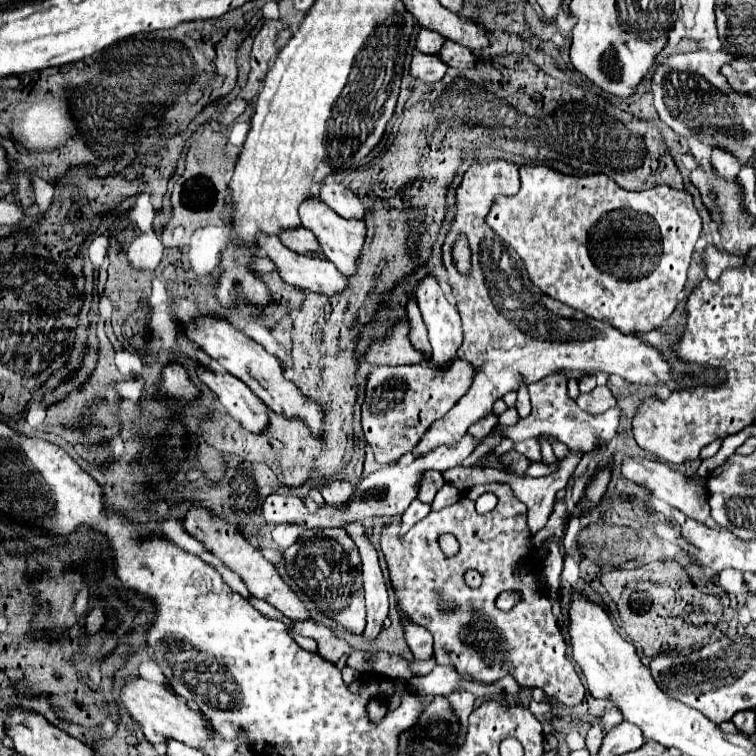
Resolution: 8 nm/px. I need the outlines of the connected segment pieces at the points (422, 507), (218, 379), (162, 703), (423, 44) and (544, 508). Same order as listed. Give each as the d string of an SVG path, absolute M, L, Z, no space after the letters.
M414 499L414 503L410 503L410 507L406 509L406 513L402 515L400 535L404 535L410 527L414 527L414 525L416 525L420 519L424 519L430 511L432 511L432 505L430 505L430 503L422 503L422 501Z
M198 369L198 377L216 393L224 409L250 433L262 433L268 427L268 407L230 373L212 373L210 369Z
M142 677L126 683L126 687L122 689L122 705L132 713L134 721L142 725L144 735L152 745L166 745L168 739L174 739L188 747L202 749L204 743L212 739L212 727L198 709L192 709L188 707L188 703L178 701L166 687L150 683Z
M420 29L418 37L416 37L416 49L424 51L424 53L432 53L432 55L438 55L438 49L442 49L444 43L446 43L446 39L440 33L428 31L428 29Z
M568 451L568 455L564 459L558 461L558 469L546 477L520 477L516 473L508 473L504 471L504 477L502 481L506 481L514 495L528 507L528 527L534 533L538 533L550 513L552 513L552 507L554 507L554 499L556 499L556 491L566 487L568 479L572 477L576 465L580 463L584 453L574 453L574 451Z

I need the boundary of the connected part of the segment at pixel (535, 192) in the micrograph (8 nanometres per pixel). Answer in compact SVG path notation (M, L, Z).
M534 165L534 167L520 169L520 179L522 179L520 193L514 195L514 197L496 197L494 207L490 209L486 221L512 249L516 249L516 253L522 257L522 261L524 261L524 265L528 269L530 281L536 287L540 287L546 295L566 303L568 307L574 307L574 309L586 313L588 317L610 323L612 327L620 329L622 333L646 333L646 331L658 329L662 325L662 321L666 321L672 315L672 311L678 305L678 295L684 289L688 267L690 267L692 253L694 253L694 245L696 245L700 229L702 229L700 215L694 209L692 197L686 191L676 191L676 189L672 189L668 185L658 185L658 187L648 189L648 191L632 193L632 191L620 189L608 175L602 175L602 173L588 175L588 177L570 177L570 175L562 175L562 173L554 171L554 169L550 169L546 165Z

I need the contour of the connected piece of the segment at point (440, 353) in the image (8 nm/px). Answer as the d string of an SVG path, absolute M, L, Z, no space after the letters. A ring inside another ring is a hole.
M426 275L418 285L416 285L416 299L418 307L422 311L424 323L428 327L428 337L432 345L432 365L436 365L440 371L448 369L448 365L454 361L460 345L462 345L462 323L460 323L460 313L456 307L448 303L448 299L442 293L442 287L438 285L436 277Z

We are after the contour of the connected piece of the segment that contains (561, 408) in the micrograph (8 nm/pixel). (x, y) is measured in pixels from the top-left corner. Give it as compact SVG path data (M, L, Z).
M564 373L558 375L550 375L538 383L528 385L530 395L531 412L526 419L518 421L516 425L498 425L498 429L506 435L506 439L520 443L532 437L540 437L540 435L552 435L554 439L562 441L566 447L570 449L578 449L584 453L594 451L596 447L602 445L610 445L610 441L616 437L618 421L620 421L620 409L612 407L600 415L590 415L586 411L582 411L566 393L566 383L568 377Z

